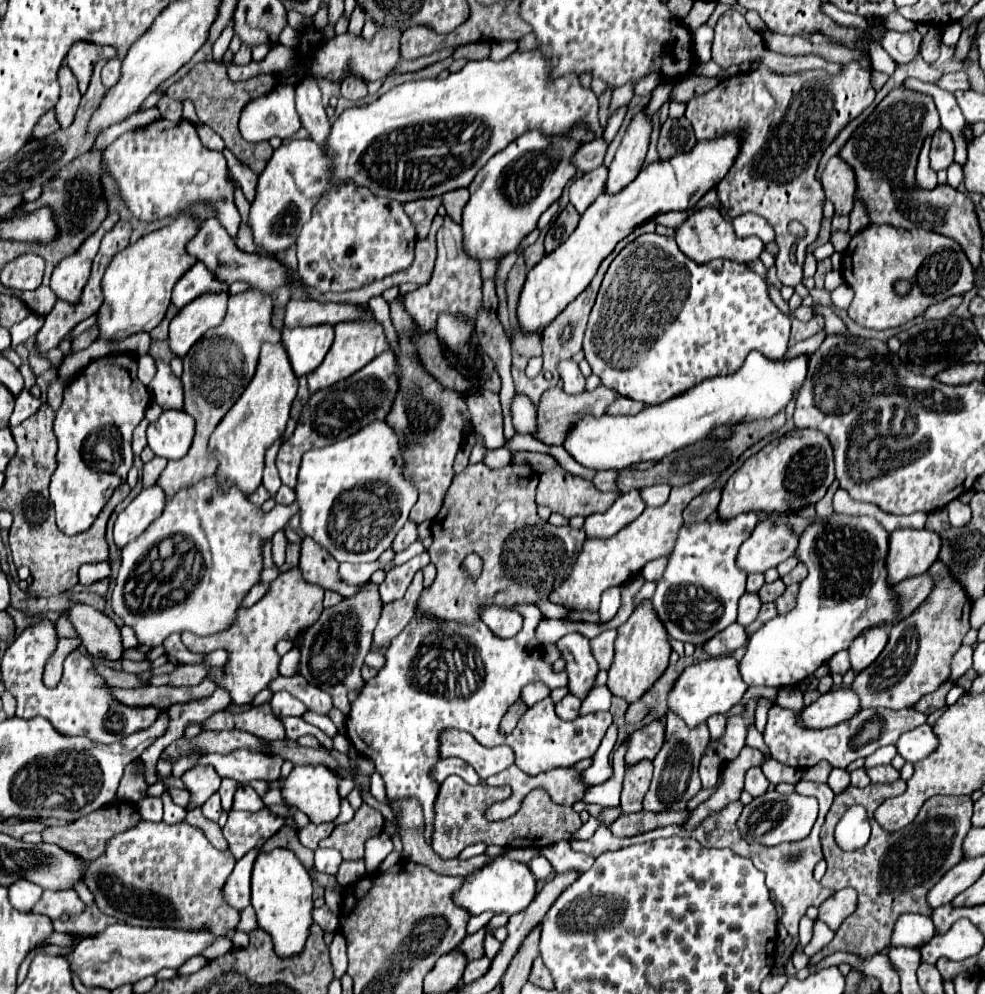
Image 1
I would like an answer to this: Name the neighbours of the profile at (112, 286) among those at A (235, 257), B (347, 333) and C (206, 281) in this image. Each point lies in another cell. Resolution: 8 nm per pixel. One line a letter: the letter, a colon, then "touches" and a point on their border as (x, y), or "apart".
A: touches (189, 241)
B: apart
C: touches (179, 279)

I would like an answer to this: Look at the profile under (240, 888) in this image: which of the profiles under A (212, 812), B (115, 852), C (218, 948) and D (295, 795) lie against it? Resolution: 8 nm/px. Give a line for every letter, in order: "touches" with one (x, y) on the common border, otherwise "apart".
A: apart
B: touches (223, 892)
C: apart
D: apart

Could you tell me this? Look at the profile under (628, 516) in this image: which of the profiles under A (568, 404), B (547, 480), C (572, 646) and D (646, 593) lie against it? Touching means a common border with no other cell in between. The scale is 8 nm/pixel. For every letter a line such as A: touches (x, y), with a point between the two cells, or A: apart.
A: apart
B: touches (606, 509)
C: apart
D: apart

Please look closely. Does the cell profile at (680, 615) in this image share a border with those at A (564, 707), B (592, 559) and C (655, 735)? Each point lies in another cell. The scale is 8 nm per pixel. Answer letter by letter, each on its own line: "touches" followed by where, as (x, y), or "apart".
A: apart
B: touches (675, 539)
C: apart

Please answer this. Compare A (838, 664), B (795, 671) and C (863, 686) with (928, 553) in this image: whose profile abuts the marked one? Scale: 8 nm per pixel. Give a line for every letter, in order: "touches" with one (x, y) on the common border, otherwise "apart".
A: apart
B: touches (886, 561)
C: touches (932, 563)

